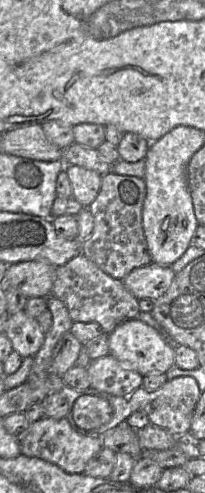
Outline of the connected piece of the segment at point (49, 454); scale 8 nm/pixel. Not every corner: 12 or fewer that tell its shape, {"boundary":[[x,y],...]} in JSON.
{"boundary":[[65,417],[30,423],[21,454],[82,473],[103,448]]}

